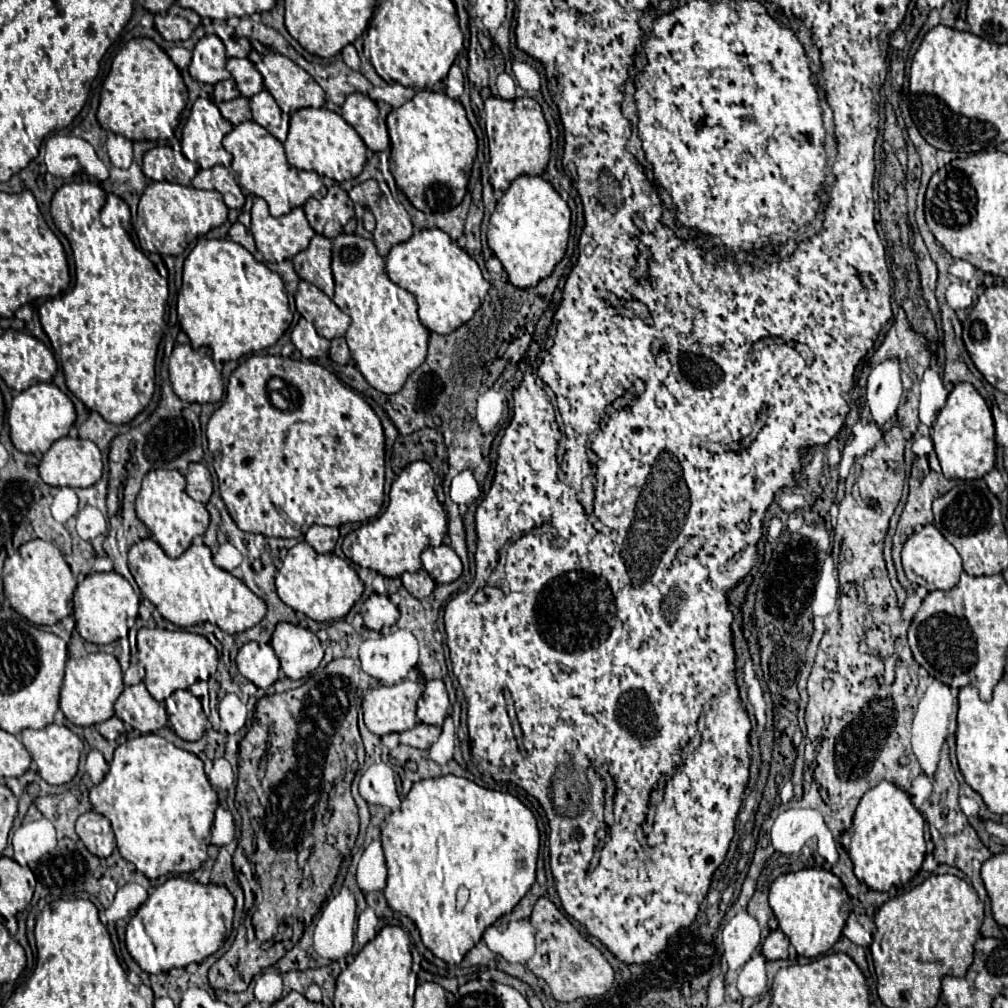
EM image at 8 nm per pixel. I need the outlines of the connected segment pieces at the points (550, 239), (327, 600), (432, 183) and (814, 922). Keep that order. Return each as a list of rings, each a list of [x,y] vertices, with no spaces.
[[[519,176],[491,214],[487,242],[517,288],[537,286],[563,260],[571,230],[571,210],[541,176]]]
[[[307,542],[295,544],[279,568],[275,578],[279,598],[295,612],[303,612],[315,622],[335,622],[345,618],[363,594],[363,582],[347,560],[335,554],[317,554]]]
[[[417,92],[413,100],[389,112],[387,128],[391,138],[391,174],[397,186],[409,198],[409,202],[421,212],[447,212],[449,208],[461,204],[467,190],[471,164],[477,154],[477,138],[471,124],[467,122],[465,108],[461,106],[461,102],[439,92]]]
[[[803,868],[779,876],[769,890],[769,906],[799,956],[815,958],[831,950],[845,926],[849,908],[845,908],[845,894],[841,880],[825,868]]]

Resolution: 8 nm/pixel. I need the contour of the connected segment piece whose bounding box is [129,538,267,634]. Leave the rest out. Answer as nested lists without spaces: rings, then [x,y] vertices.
[[[145,538],[131,546],[129,566],[135,570],[137,586],[143,596],[175,626],[187,628],[211,622],[227,634],[239,634],[259,624],[267,612],[265,602],[259,596],[255,596],[241,580],[213,564],[211,550],[205,544],[191,544],[179,558],[169,558],[153,538]]]

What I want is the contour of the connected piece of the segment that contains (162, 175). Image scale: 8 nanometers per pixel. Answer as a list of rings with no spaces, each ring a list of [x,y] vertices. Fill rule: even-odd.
[[[157,146],[143,156],[143,174],[149,180],[167,180],[189,186],[197,170],[197,164],[189,162],[181,152],[175,152],[171,146]]]

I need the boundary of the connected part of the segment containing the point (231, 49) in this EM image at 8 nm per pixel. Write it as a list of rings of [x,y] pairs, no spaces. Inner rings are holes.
[[[231,37],[224,41],[224,45],[228,58],[245,58],[252,51],[251,42],[245,37]]]

